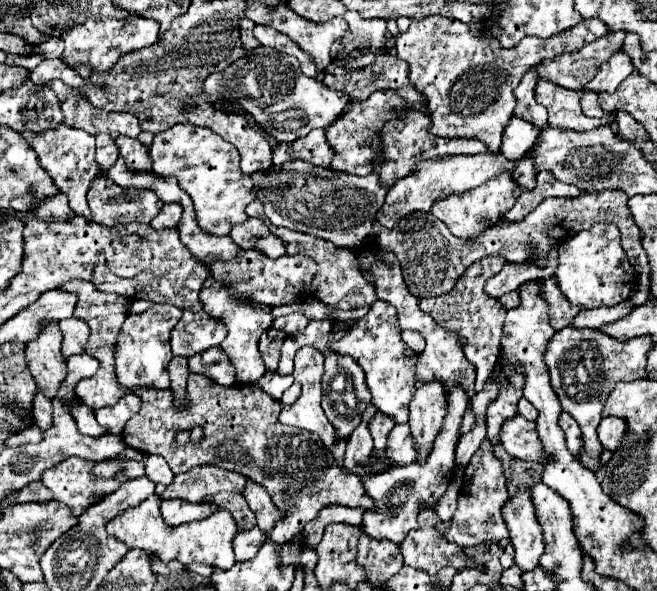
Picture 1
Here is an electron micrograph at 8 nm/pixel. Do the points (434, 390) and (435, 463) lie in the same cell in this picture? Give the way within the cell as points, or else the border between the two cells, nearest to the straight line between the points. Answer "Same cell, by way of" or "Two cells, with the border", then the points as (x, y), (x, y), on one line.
Two cells, with the border (417, 461), (425, 463), (430, 450), (433, 448), (434, 440), (437, 439), (446, 411), (446, 392)

